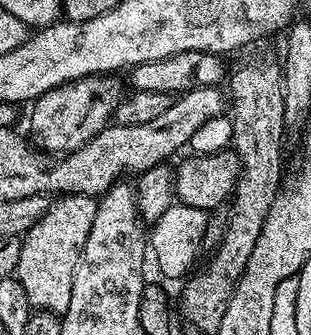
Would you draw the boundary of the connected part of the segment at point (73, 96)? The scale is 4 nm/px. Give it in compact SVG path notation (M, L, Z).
M112 74L78 78L38 97L31 105L35 147L40 150L45 148L48 152L60 152L56 154L77 152L83 144L90 142L90 138L108 127L122 99L120 84L116 79Z

